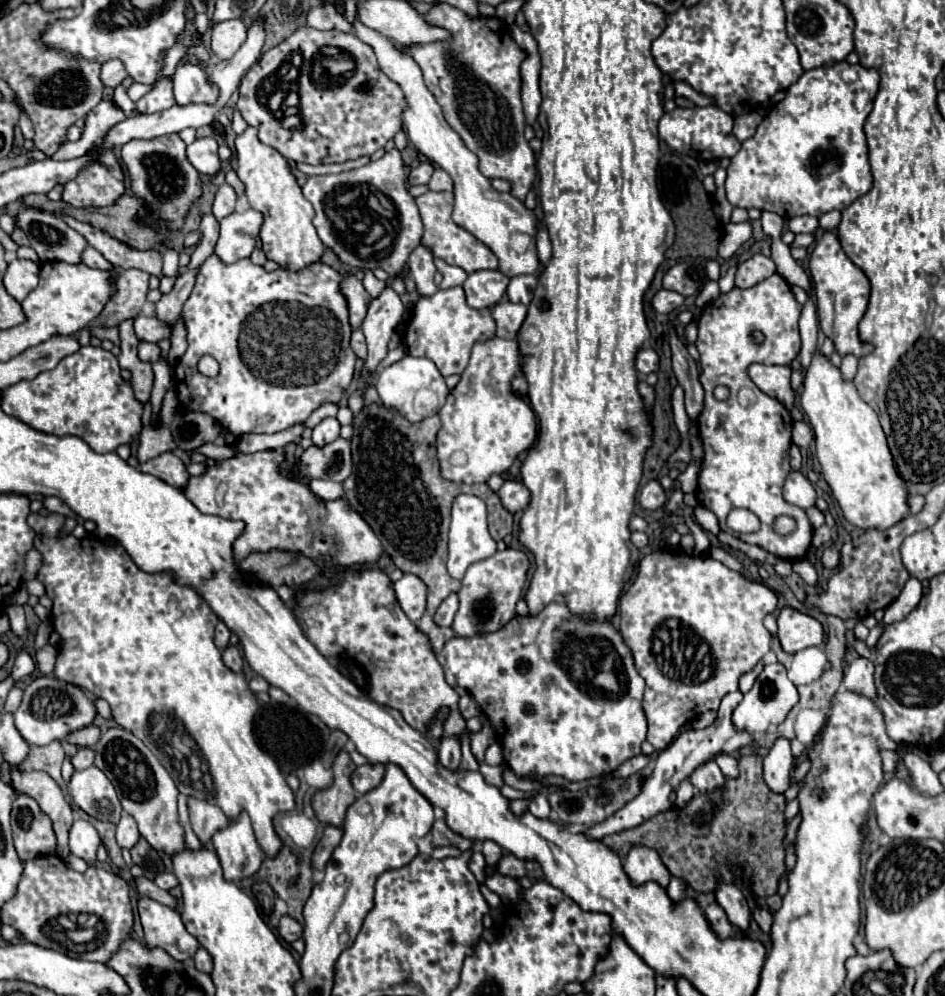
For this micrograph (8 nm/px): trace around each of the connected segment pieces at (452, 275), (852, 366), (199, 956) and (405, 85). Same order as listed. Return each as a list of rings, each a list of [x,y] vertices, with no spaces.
[[[435,259],[435,267],[441,271],[443,275],[443,281],[441,281],[441,289],[447,289],[447,287],[457,287],[457,285],[463,285],[463,281],[467,279],[467,273],[461,271],[459,267],[451,267],[447,265],[445,261],[441,259]]]
[[[845,355],[843,363],[841,363],[841,373],[845,375],[845,379],[853,379],[857,373],[857,357],[855,355]]]
[[[199,947],[199,951],[195,953],[193,961],[195,961],[195,967],[197,967],[199,971],[205,971],[205,973],[211,973],[211,969],[213,969],[213,959],[211,959],[211,955],[207,953],[207,949]]]
[[[355,21],[355,35],[373,47],[381,71],[395,81],[407,99],[407,109],[403,111],[403,127],[407,129],[409,141],[415,145],[415,149],[433,165],[445,169],[453,183],[455,183],[455,207],[453,207],[453,221],[469,231],[473,237],[477,237],[481,243],[485,243],[495,257],[499,259],[499,271],[507,277],[523,275],[523,273],[535,273],[539,267],[539,259],[535,253],[533,237],[537,235],[537,217],[531,209],[523,205],[523,201],[515,199],[511,193],[499,193],[493,189],[491,181],[479,171],[479,159],[473,151],[469,151],[463,143],[463,139],[449,127],[445,121],[439,103],[435,101],[433,93],[425,87],[421,69],[413,59],[409,59],[405,53],[399,53],[395,49],[395,43],[385,39],[381,33],[365,27],[363,23]]]

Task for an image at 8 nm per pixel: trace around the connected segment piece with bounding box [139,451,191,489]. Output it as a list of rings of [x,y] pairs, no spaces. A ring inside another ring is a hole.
[[[165,451],[165,453],[149,459],[139,469],[143,473],[149,473],[149,475],[159,477],[161,481],[165,481],[165,483],[169,483],[169,485],[173,485],[177,489],[185,489],[187,483],[189,483],[189,477],[191,477],[187,473],[183,461],[177,455],[173,455],[173,451]]]

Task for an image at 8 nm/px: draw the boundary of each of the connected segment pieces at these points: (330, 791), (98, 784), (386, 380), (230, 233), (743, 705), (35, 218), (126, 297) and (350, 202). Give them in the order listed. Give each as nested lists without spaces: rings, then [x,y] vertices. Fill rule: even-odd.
[[[343,749],[337,759],[333,761],[333,773],[335,773],[335,781],[331,787],[317,791],[311,797],[311,807],[315,811],[315,817],[323,823],[323,825],[333,825],[339,827],[345,819],[345,811],[347,807],[353,803],[355,799],[355,791],[353,785],[349,783],[349,775],[353,773],[353,763],[347,755],[347,751]]]
[[[97,767],[85,771],[75,771],[69,781],[69,791],[73,801],[91,817],[99,821],[119,823],[121,803],[111,781]]]
[[[411,355],[403,357],[401,361],[393,363],[391,367],[385,367],[377,375],[375,389],[379,393],[381,405],[399,411],[403,415],[403,419],[407,419],[409,423],[417,423],[429,415],[435,415],[443,407],[443,403],[449,395],[445,379],[437,371],[435,363],[431,359],[421,359],[421,357],[411,357]]]
[[[255,209],[243,213],[231,213],[219,221],[219,239],[215,253],[223,263],[235,263],[237,259],[249,257],[255,249],[259,229],[263,225],[263,215]]]
[[[773,663],[773,665],[765,665],[757,683],[751,687],[749,693],[743,695],[743,701],[735,707],[733,711],[733,725],[737,731],[747,733],[747,735],[763,735],[767,733],[767,729],[773,725],[777,727],[779,723],[783,723],[783,719],[787,717],[787,713],[791,711],[791,707],[797,703],[799,695],[795,685],[787,679],[787,671],[781,663]]]
[[[21,209],[15,215],[15,225],[25,231],[41,261],[81,263],[81,251],[87,243],[63,219],[57,219],[47,211]]]
[[[125,269],[115,283],[115,293],[99,313],[101,327],[119,327],[119,323],[141,313],[149,291],[149,275],[139,269]],[[145,277],[145,279],[143,279]]]
[[[399,149],[387,151],[381,159],[371,161],[365,167],[337,173],[337,175],[313,175],[303,187],[303,195],[315,207],[315,227],[319,239],[337,253],[341,263],[357,269],[385,269],[389,277],[401,275],[407,265],[411,251],[421,245],[421,217],[415,205],[415,199],[407,193],[405,187],[405,167],[401,161]]]

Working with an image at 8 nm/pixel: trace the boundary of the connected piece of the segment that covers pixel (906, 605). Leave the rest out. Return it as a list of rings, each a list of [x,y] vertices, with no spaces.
[[[909,579],[901,591],[901,595],[885,609],[885,617],[883,617],[883,625],[891,625],[895,621],[901,621],[905,615],[909,615],[921,601],[923,597],[923,587],[921,587],[921,581],[919,579]]]

